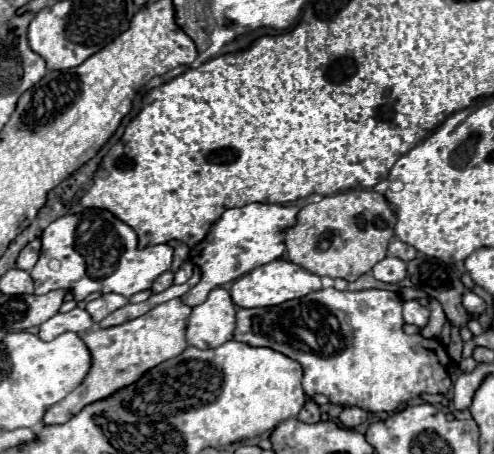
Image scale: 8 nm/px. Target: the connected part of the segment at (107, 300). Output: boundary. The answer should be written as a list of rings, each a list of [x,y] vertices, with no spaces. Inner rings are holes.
[[[106,293],[106,295],[100,295],[100,297],[92,299],[92,301],[88,301],[86,303],[86,311],[94,319],[94,323],[100,323],[100,319],[108,317],[110,313],[114,313],[120,307],[124,307],[126,303],[128,303],[126,297],[116,295],[116,293]]]

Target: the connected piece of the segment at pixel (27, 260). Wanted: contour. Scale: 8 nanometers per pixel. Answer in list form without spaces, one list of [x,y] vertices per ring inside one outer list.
[[[34,239],[32,243],[28,243],[28,245],[22,249],[16,265],[18,265],[18,269],[30,271],[30,269],[36,265],[38,257],[40,257],[40,239]]]

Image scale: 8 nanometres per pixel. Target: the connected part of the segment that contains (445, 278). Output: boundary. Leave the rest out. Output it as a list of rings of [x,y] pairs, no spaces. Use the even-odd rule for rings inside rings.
[[[418,253],[418,257],[408,263],[408,275],[410,275],[410,281],[412,281],[414,287],[424,289],[430,297],[434,297],[434,299],[442,305],[442,309],[444,309],[444,313],[446,313],[446,319],[448,319],[450,325],[452,325],[452,341],[450,341],[450,345],[448,345],[448,355],[458,363],[462,372],[471,372],[472,369],[476,367],[477,362],[472,357],[462,357],[462,337],[460,337],[460,329],[468,325],[468,321],[472,319],[472,315],[462,307],[462,295],[464,295],[466,287],[462,285],[458,273],[456,273],[450,265],[446,265],[446,263],[438,261],[438,259],[432,259],[432,257],[426,257],[426,255]]]

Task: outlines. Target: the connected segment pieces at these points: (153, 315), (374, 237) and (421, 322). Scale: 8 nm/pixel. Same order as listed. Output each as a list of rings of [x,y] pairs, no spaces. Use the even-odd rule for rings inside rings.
[[[178,297],[178,299],[166,301],[158,307],[154,307],[152,311],[148,311],[146,315],[126,321],[122,325],[84,331],[80,337],[92,355],[90,371],[72,393],[68,393],[62,401],[52,405],[44,413],[42,423],[44,425],[66,423],[72,415],[78,415],[88,403],[108,399],[108,395],[114,395],[116,391],[136,383],[152,367],[180,355],[186,349],[186,325],[188,325],[190,313],[192,313],[192,309]]]
[[[354,189],[346,193],[336,193],[324,197],[320,203],[310,203],[302,207],[302,211],[298,213],[298,225],[286,231],[286,253],[292,263],[300,265],[302,269],[314,275],[320,277],[328,275],[332,279],[340,277],[346,281],[356,281],[360,275],[368,273],[378,261],[386,257],[390,239],[394,237],[394,225],[396,225],[396,215],[384,195],[372,189]]]
[[[406,301],[404,303],[404,321],[414,323],[418,329],[424,329],[430,317],[430,309],[420,305],[418,301]]]

